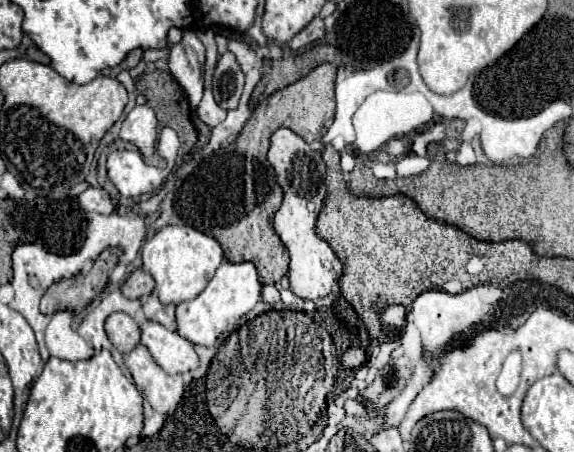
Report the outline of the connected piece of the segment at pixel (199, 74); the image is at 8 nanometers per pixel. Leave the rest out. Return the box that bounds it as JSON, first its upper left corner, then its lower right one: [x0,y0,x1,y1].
[169,32,205,110]

